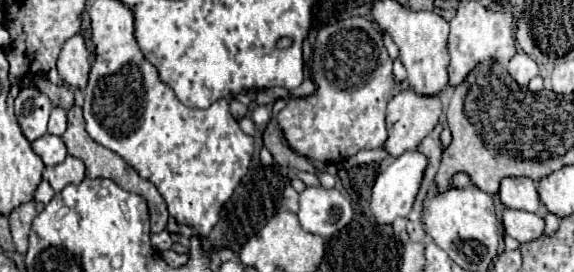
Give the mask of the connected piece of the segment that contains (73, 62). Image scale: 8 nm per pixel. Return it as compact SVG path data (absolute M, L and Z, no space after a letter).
M76 34L64 42L62 52L58 56L58 72L60 72L60 78L68 86L72 86L72 88L86 86L90 62L88 62L88 50L84 44L84 38L80 34Z

